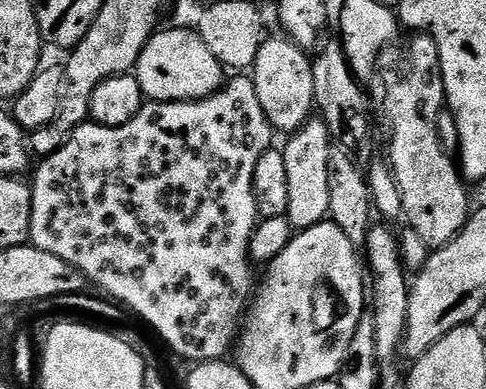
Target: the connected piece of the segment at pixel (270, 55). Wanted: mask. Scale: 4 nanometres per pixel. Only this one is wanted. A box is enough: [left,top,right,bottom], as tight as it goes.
[251,37,315,134]

